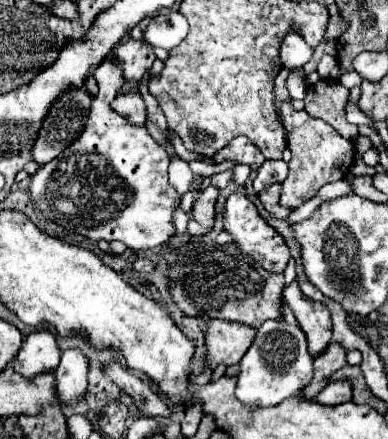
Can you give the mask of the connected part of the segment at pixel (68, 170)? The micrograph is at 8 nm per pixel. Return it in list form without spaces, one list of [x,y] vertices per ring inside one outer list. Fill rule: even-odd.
[[[108,57],[96,71],[94,79],[100,87],[100,93],[94,97],[86,127],[82,135],[64,151],[56,161],[42,165],[38,173],[30,179],[30,195],[36,207],[52,221],[70,227],[70,231],[78,231],[80,235],[92,241],[122,241],[132,251],[152,249],[156,245],[166,243],[174,235],[174,209],[180,199],[174,187],[168,181],[168,155],[166,151],[150,137],[146,127],[130,125],[124,117],[120,117],[112,107],[112,99],[120,93],[124,85],[124,77],[120,77],[120,69],[112,57]]]

